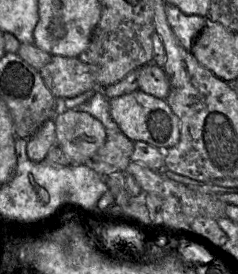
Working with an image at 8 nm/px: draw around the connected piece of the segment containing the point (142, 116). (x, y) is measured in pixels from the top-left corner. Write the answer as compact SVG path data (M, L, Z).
M140 89L109 99L110 115L122 133L132 140L144 141L161 151L174 147L180 138L180 120L165 99L149 95Z

